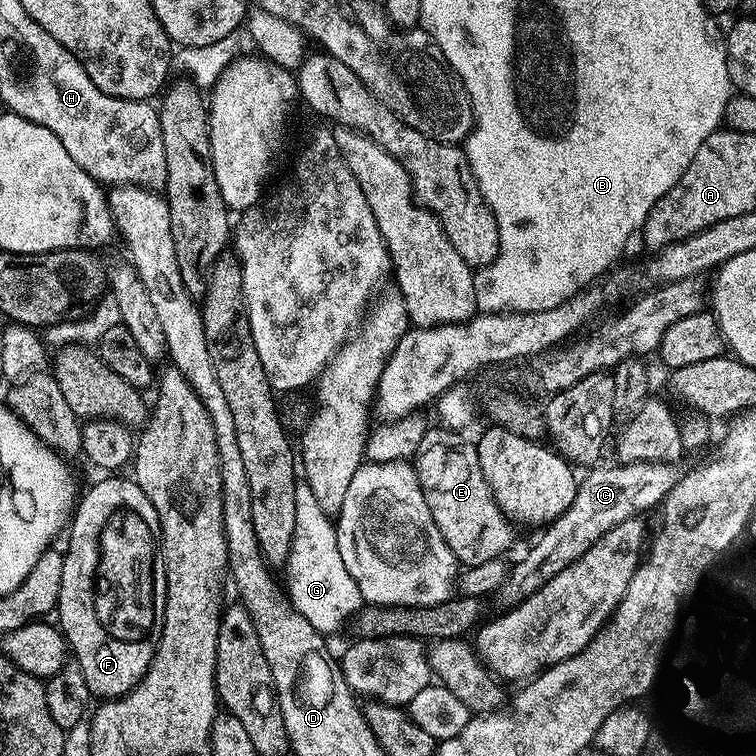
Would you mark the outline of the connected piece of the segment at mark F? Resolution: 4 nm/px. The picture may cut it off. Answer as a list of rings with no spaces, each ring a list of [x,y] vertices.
[[[135,479],[129,480],[100,480],[88,493],[84,496],[84,501],[80,505],[75,505],[74,515],[71,517],[70,526],[72,522],[72,533],[68,536],[68,548],[64,552],[64,565],[62,566],[62,586],[60,587],[60,602],[58,605],[58,613],[60,612],[60,621],[58,627],[64,634],[67,647],[70,652],[76,655],[78,671],[84,677],[86,686],[92,692],[93,697],[96,698],[121,698],[129,692],[129,690],[138,683],[140,679],[146,674],[146,670],[150,666],[150,662],[156,653],[156,645],[159,644],[160,638],[154,638],[154,642],[114,642],[110,640],[104,630],[98,626],[98,622],[94,622],[94,606],[90,604],[92,596],[90,596],[90,586],[92,586],[92,576],[94,576],[94,566],[96,566],[96,540],[92,536],[96,536],[106,520],[106,516],[110,516],[110,512],[120,506],[120,504],[130,504],[132,516],[146,516],[146,522],[150,524],[150,528],[154,532],[150,534],[160,534],[160,519],[158,518],[158,511],[151,505],[143,490],[139,488]]]

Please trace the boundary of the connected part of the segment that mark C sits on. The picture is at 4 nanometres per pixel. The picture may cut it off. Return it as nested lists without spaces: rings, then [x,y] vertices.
[[[663,461],[646,463],[614,464],[614,466],[591,467],[585,477],[577,483],[574,502],[563,514],[547,525],[546,532],[529,550],[521,564],[512,568],[512,576],[528,586],[529,591],[537,590],[550,578],[562,571],[573,561],[590,552],[592,546],[604,533],[632,516],[655,506],[659,507],[665,496],[673,490],[676,476]]]

